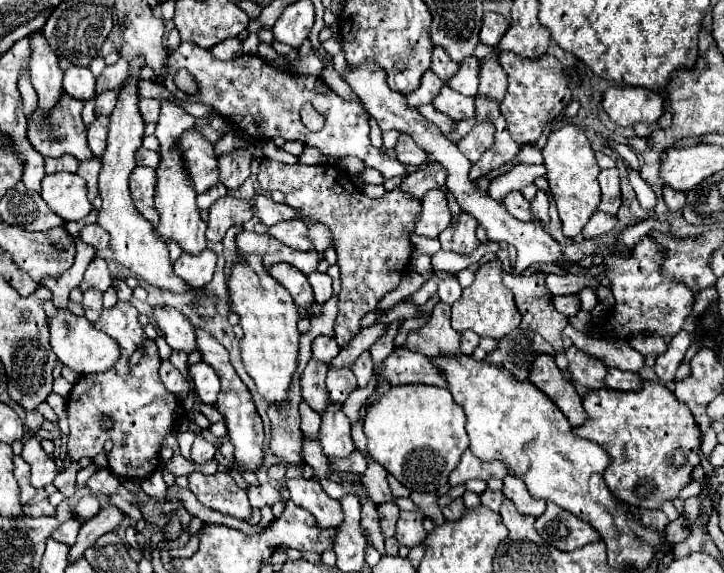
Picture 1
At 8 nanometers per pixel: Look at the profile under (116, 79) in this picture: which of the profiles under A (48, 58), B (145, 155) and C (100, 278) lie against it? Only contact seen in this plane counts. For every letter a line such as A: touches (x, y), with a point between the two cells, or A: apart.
A: apart
B: apart
C: apart

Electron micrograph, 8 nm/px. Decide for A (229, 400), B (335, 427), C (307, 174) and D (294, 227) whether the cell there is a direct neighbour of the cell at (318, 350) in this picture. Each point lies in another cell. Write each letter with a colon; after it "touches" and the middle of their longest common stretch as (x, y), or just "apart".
A: apart
B: apart
C: touches (336, 342)
D: apart

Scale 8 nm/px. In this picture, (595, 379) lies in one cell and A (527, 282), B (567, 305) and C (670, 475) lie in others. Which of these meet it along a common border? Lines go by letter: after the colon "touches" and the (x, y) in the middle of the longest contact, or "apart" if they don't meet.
A: touches (567, 360)
B: apart
C: touches (595, 389)

